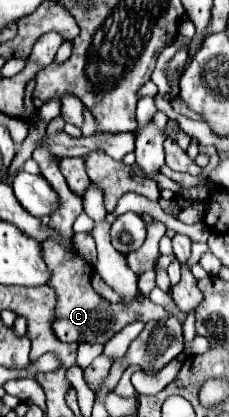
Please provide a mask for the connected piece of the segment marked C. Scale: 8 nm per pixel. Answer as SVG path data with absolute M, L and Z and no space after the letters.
M45 241L41 243L43 259L47 267L51 269L51 281L49 287L57 293L57 315L55 315L55 335L61 341L99 341L107 343L115 333L119 333L127 323L141 319L143 323L149 321L163 321L167 317L167 311L159 305L153 305L147 297L143 301L133 301L129 307L123 307L119 303L107 303L103 297L91 289L91 273L93 269L75 253L67 251L63 243L59 241Z

